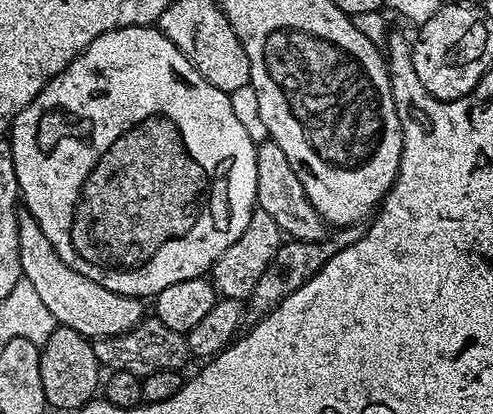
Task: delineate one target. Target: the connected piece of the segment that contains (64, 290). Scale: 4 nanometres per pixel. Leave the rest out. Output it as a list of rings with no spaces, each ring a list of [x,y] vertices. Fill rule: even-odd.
[[[27,212],[18,213],[18,260],[22,260],[23,278],[30,280],[32,287],[38,291],[38,297],[46,303],[50,316],[54,316],[59,325],[74,328],[74,332],[83,338],[117,338],[140,325],[146,317],[145,303],[141,299],[110,292],[110,288],[102,288],[102,284],[86,280],[82,272],[74,272],[70,264],[58,256],[38,220]]]

